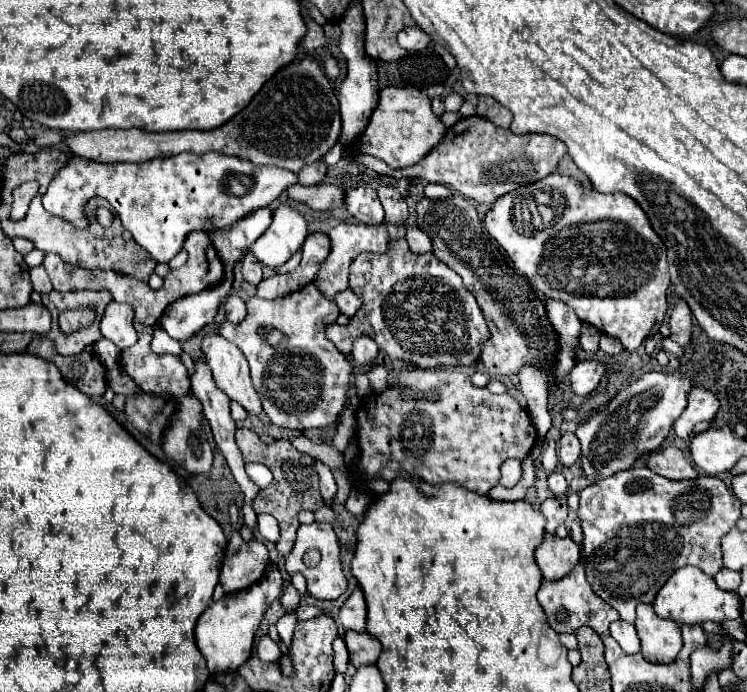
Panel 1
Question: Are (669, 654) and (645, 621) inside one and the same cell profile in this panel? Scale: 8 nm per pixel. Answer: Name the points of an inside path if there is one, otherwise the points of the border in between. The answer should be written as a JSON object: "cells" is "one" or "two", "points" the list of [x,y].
{"cells":"one","points":[[665,650]]}

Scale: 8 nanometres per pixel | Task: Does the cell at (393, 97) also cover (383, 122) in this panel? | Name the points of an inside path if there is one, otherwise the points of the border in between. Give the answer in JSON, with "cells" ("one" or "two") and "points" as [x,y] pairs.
{"cells":"one","points":[[389,109]]}

